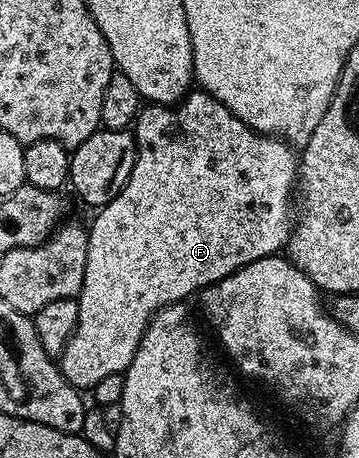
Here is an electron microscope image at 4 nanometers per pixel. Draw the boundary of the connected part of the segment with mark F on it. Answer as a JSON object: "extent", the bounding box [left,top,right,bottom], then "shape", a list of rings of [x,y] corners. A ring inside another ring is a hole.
{"extent":[60,91,299,391],"shape":[[[191,91],[178,102],[177,105],[147,104],[138,114],[138,120],[132,126],[134,141],[138,145],[138,154],[132,167],[132,175],[128,175],[128,183],[107,205],[101,206],[94,217],[94,222],[88,225],[88,263],[84,267],[84,283],[76,298],[78,303],[78,326],[68,339],[60,358],[62,373],[79,391],[90,391],[104,375],[125,374],[126,368],[132,363],[136,355],[136,347],[140,347],[140,339],[153,319],[155,313],[166,305],[176,305],[185,302],[185,297],[197,294],[209,285],[217,285],[228,275],[235,273],[240,267],[252,263],[256,259],[273,257],[281,254],[289,244],[292,232],[292,209],[290,213],[290,198],[296,195],[298,183],[299,158],[295,150],[281,137],[272,137],[264,133],[257,133],[248,127],[220,99],[210,93]]]}

